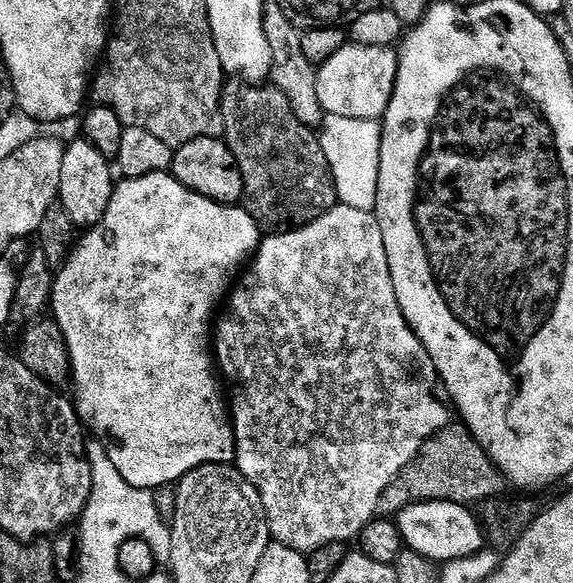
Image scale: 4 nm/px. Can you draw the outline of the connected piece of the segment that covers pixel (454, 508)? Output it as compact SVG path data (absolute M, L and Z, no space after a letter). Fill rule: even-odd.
M420 500L418 504L407 504L397 513L397 527L403 535L403 543L414 551L416 557L423 556L428 562L451 560L466 561L478 556L485 548L485 528L465 504Z

